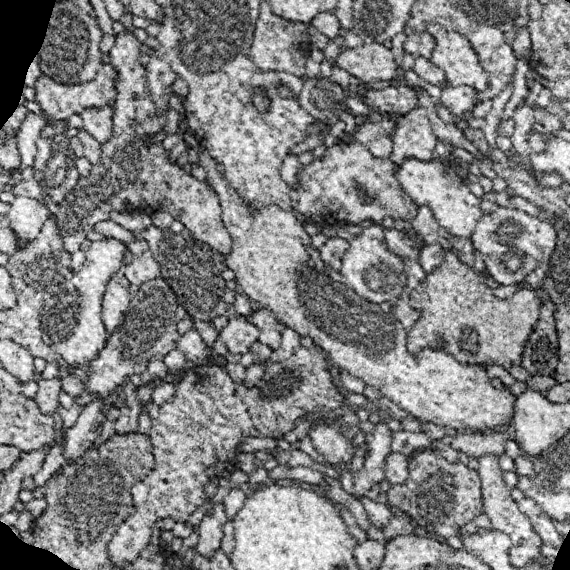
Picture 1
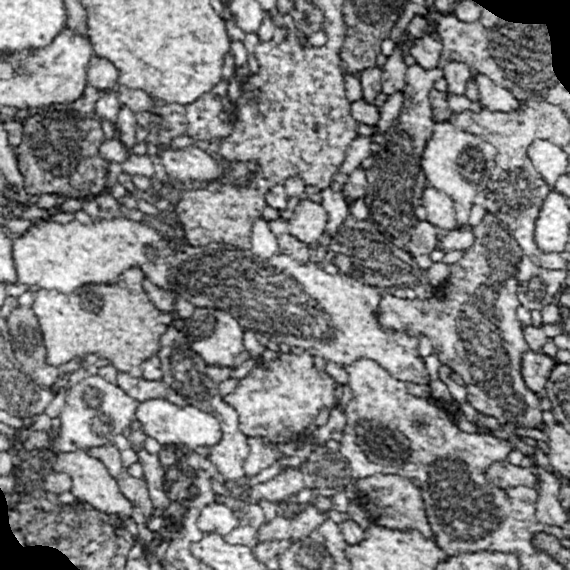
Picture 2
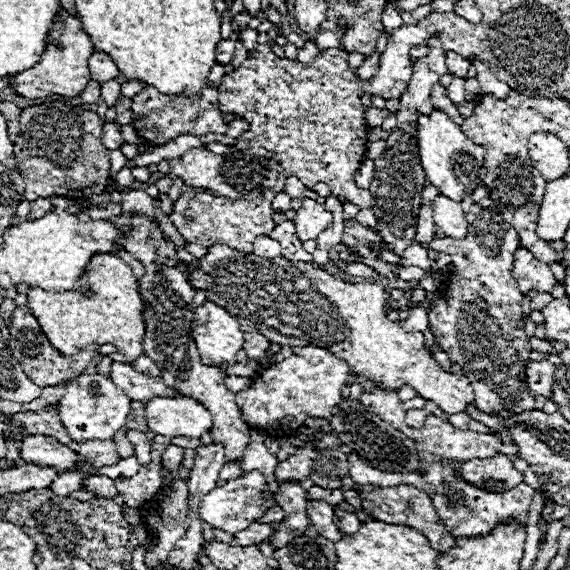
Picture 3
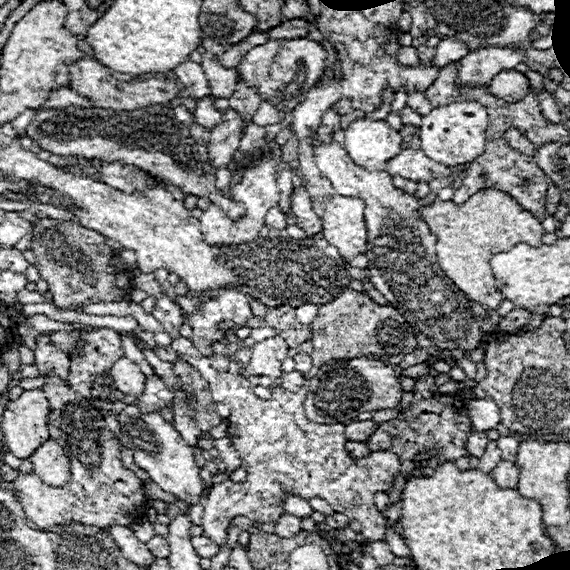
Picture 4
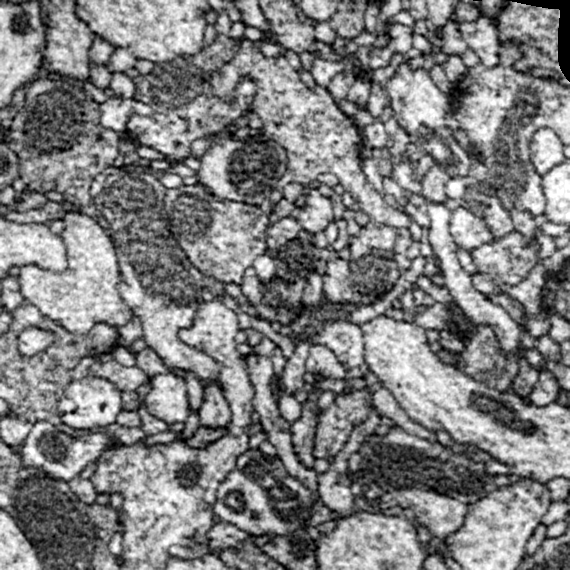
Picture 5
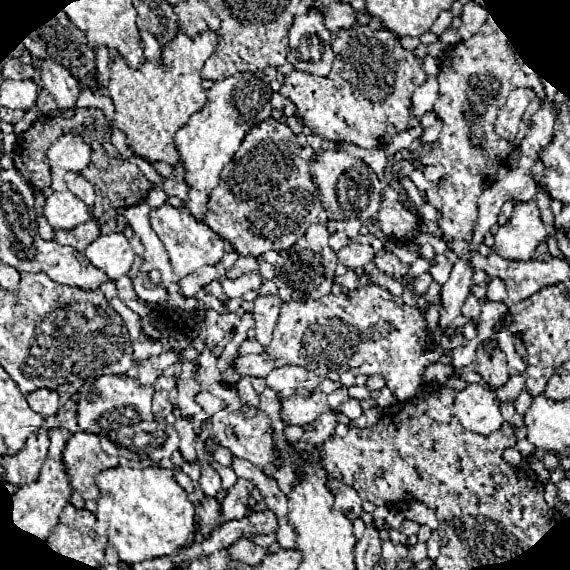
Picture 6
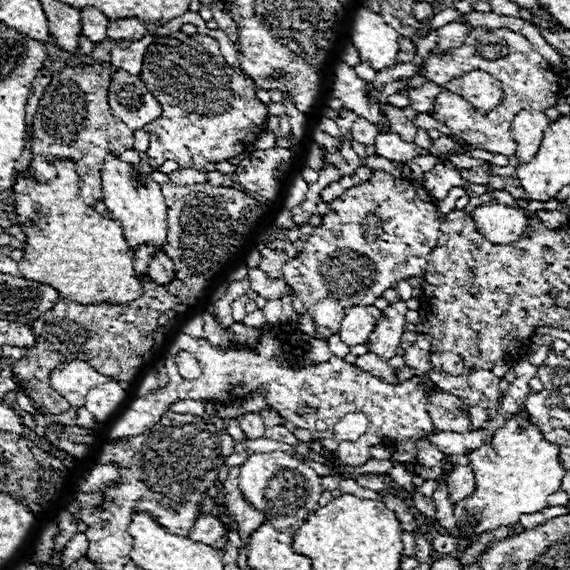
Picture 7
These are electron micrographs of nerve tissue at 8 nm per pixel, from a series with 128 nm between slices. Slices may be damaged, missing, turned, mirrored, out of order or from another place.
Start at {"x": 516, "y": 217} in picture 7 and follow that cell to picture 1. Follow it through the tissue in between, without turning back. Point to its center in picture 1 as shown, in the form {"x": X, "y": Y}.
{"x": 116, "y": 298}

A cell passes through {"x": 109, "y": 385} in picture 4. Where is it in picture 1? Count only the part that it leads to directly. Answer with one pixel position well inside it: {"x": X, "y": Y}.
{"x": 154, "y": 182}

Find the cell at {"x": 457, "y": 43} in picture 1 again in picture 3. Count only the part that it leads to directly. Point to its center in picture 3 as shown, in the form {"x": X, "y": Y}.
{"x": 249, "y": 562}

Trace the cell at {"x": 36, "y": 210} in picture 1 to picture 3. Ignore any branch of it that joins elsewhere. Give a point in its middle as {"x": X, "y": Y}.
{"x": 561, "y": 202}

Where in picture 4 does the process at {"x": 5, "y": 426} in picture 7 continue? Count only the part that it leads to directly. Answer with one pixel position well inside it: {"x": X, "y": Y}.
{"x": 510, "y": 85}

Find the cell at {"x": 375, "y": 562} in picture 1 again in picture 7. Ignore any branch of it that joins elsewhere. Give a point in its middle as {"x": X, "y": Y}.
{"x": 94, "y": 24}

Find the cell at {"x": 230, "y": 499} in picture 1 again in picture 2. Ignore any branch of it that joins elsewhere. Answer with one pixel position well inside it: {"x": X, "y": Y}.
{"x": 238, "y": 49}

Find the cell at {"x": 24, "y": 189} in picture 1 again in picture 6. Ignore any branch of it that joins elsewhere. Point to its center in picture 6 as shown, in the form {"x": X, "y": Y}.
{"x": 563, "y": 326}

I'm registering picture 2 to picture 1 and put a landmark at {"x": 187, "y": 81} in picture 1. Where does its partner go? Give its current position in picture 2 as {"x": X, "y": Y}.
{"x": 459, "y": 430}

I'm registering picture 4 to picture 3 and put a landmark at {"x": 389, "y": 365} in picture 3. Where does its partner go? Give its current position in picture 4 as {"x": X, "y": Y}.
{"x": 168, "y": 225}

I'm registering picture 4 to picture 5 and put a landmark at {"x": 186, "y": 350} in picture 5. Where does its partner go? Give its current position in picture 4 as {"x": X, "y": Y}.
{"x": 371, "y": 203}

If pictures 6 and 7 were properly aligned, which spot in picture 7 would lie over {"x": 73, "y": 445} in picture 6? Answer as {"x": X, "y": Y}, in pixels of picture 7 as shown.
{"x": 258, "y": 554}

